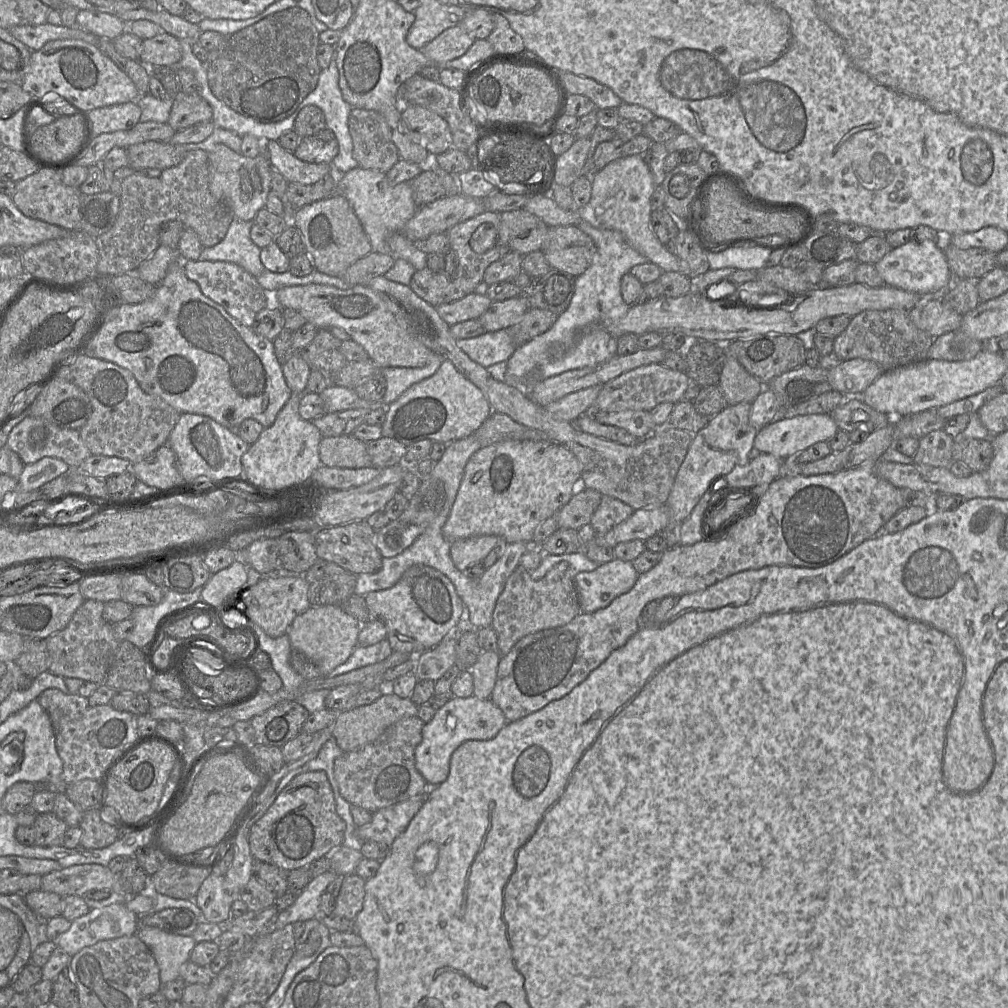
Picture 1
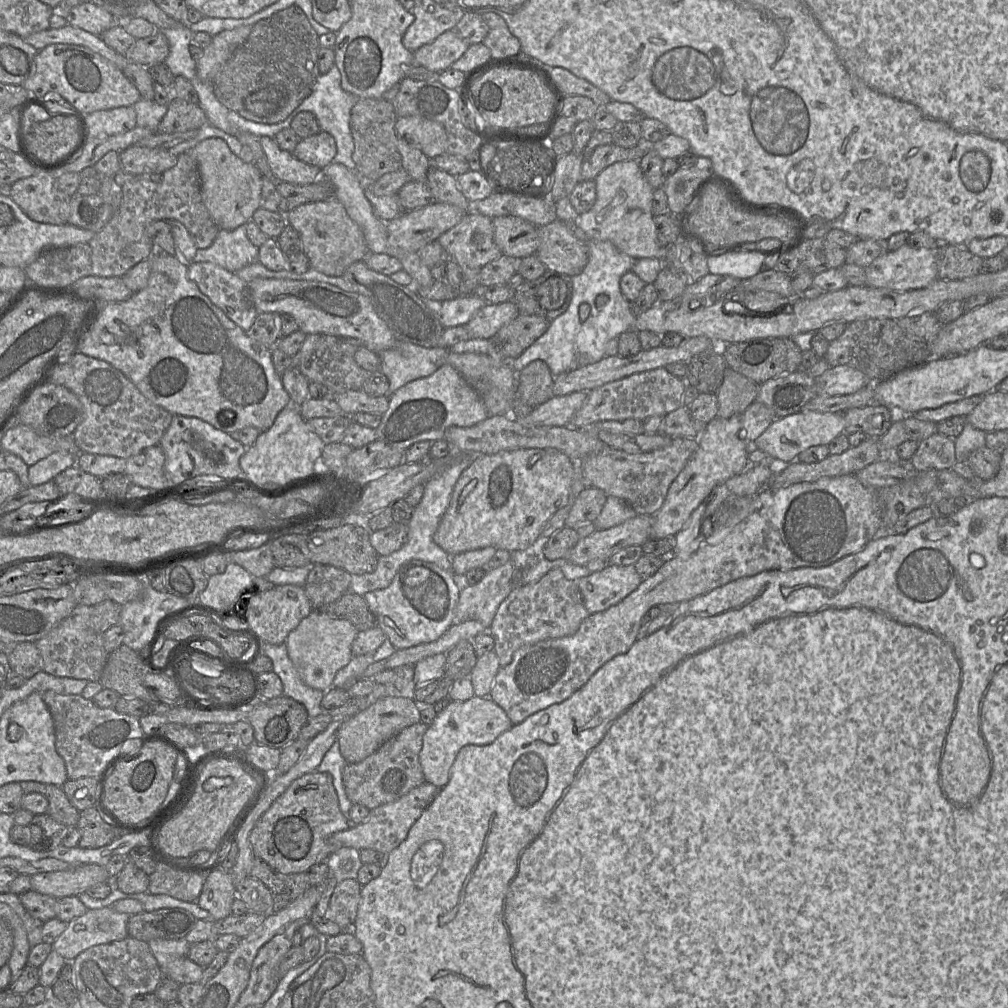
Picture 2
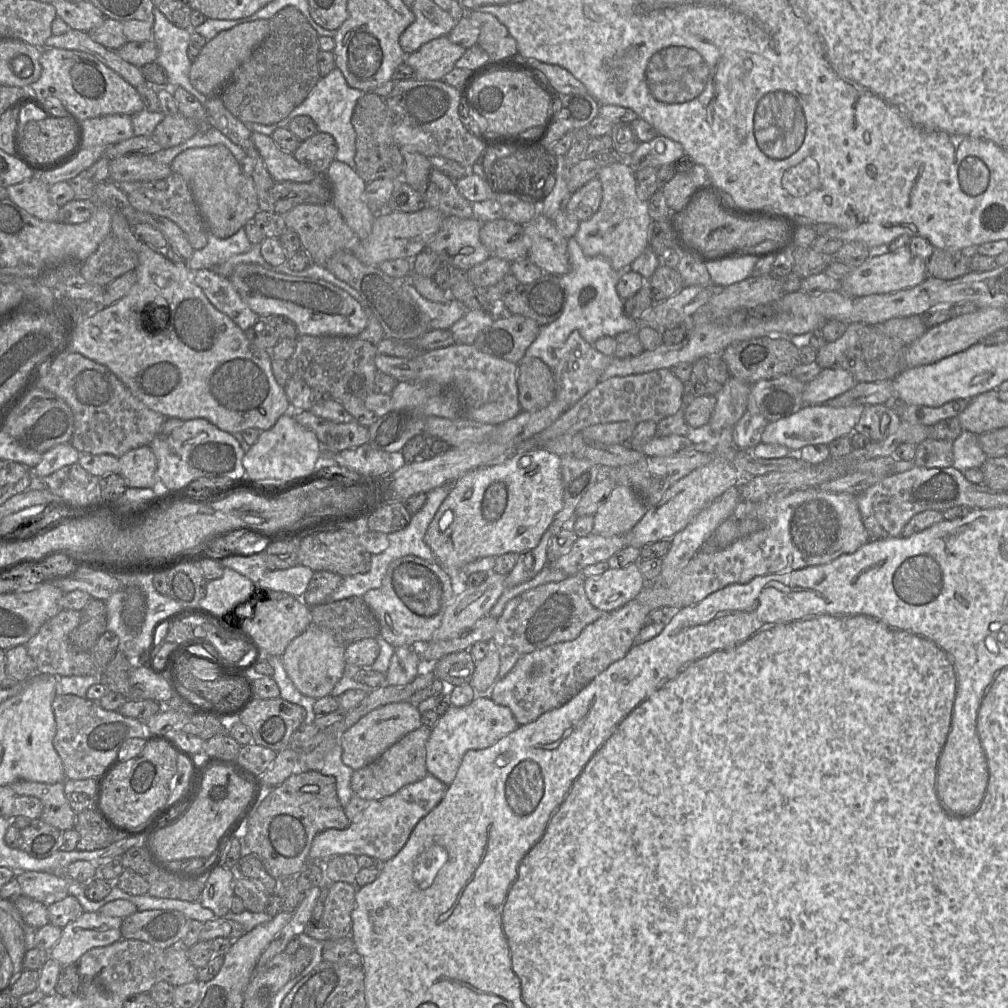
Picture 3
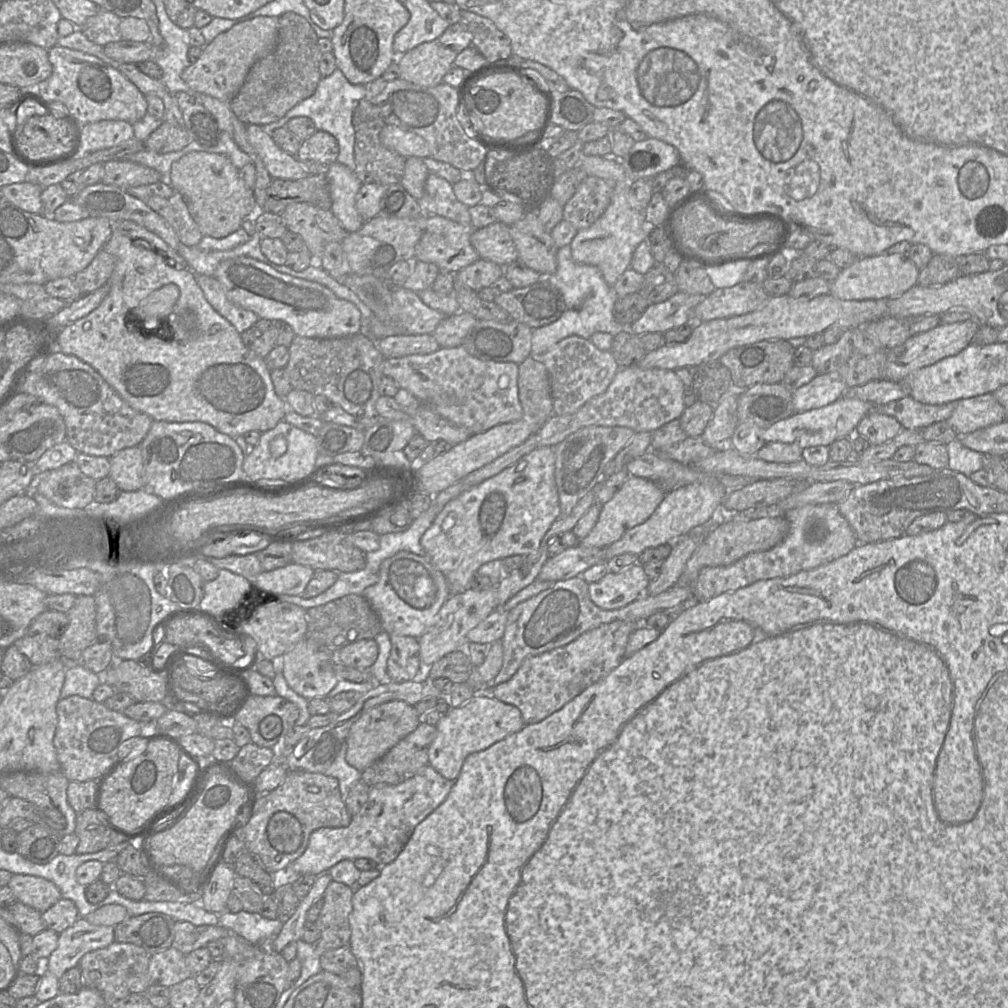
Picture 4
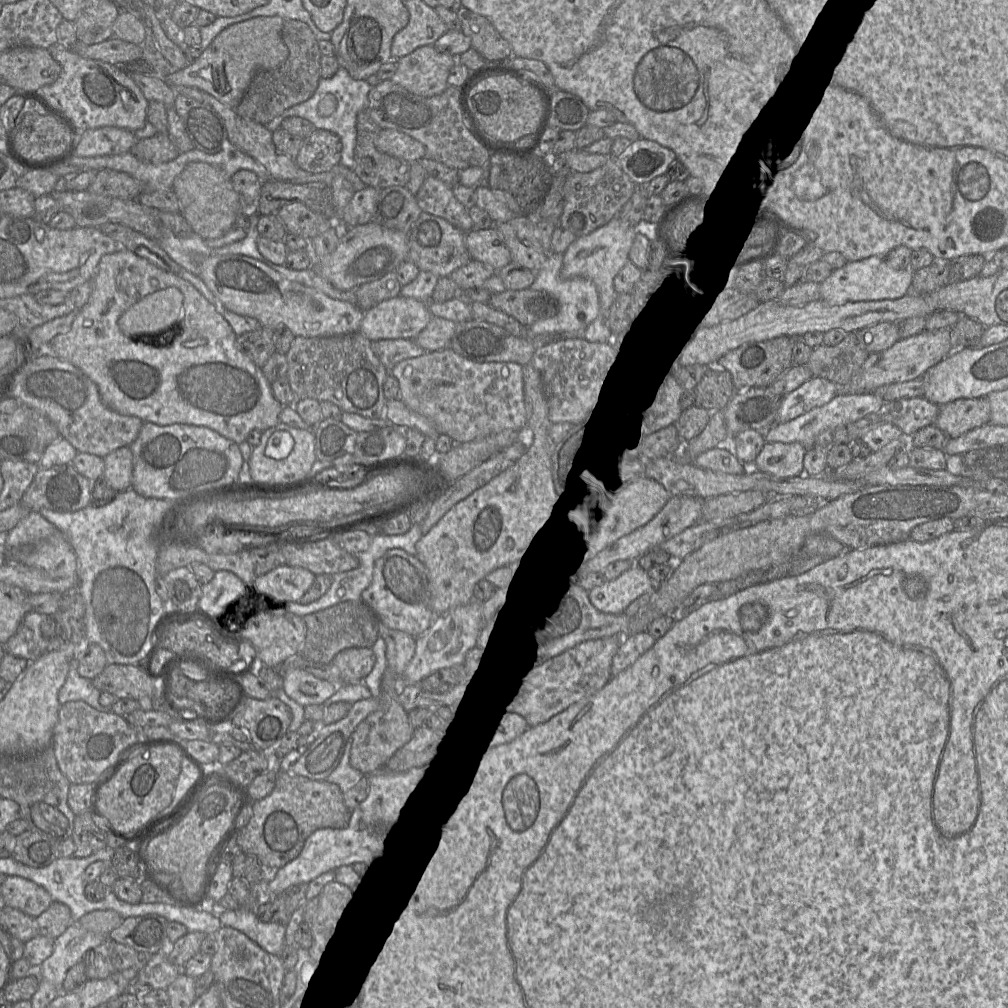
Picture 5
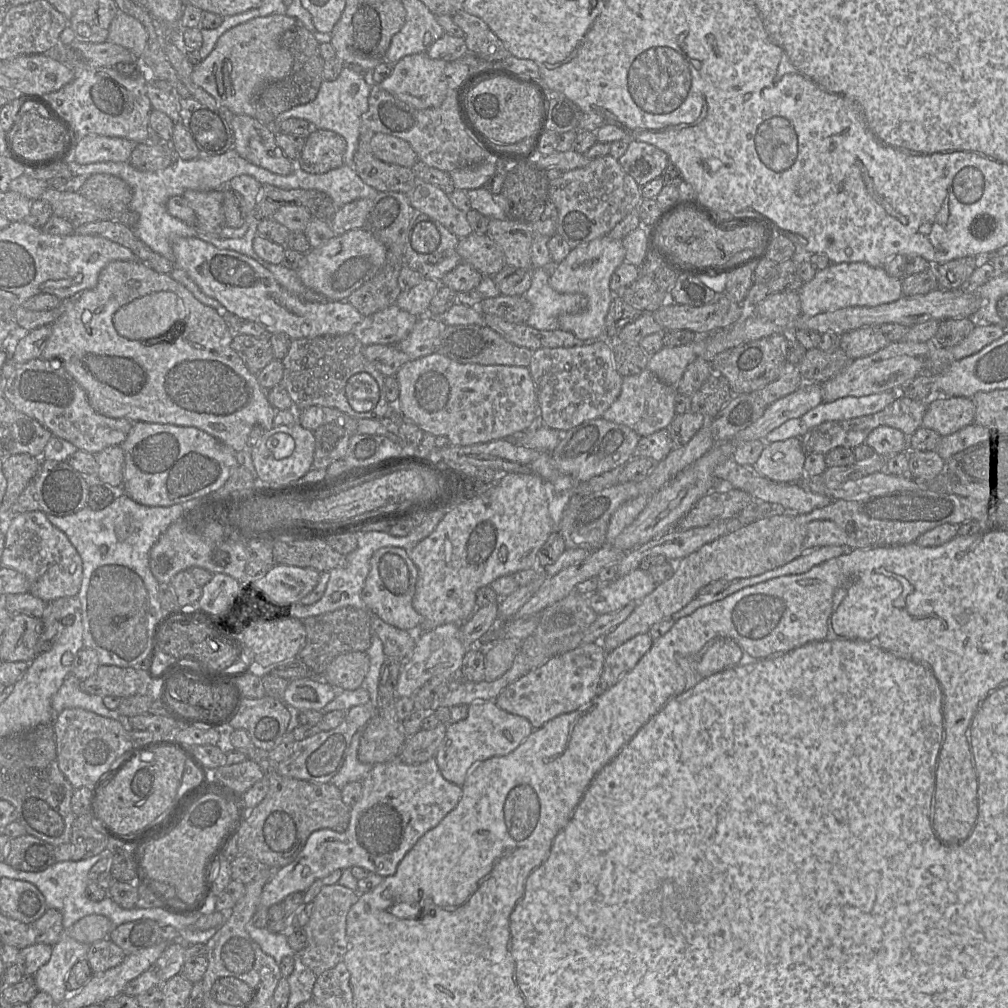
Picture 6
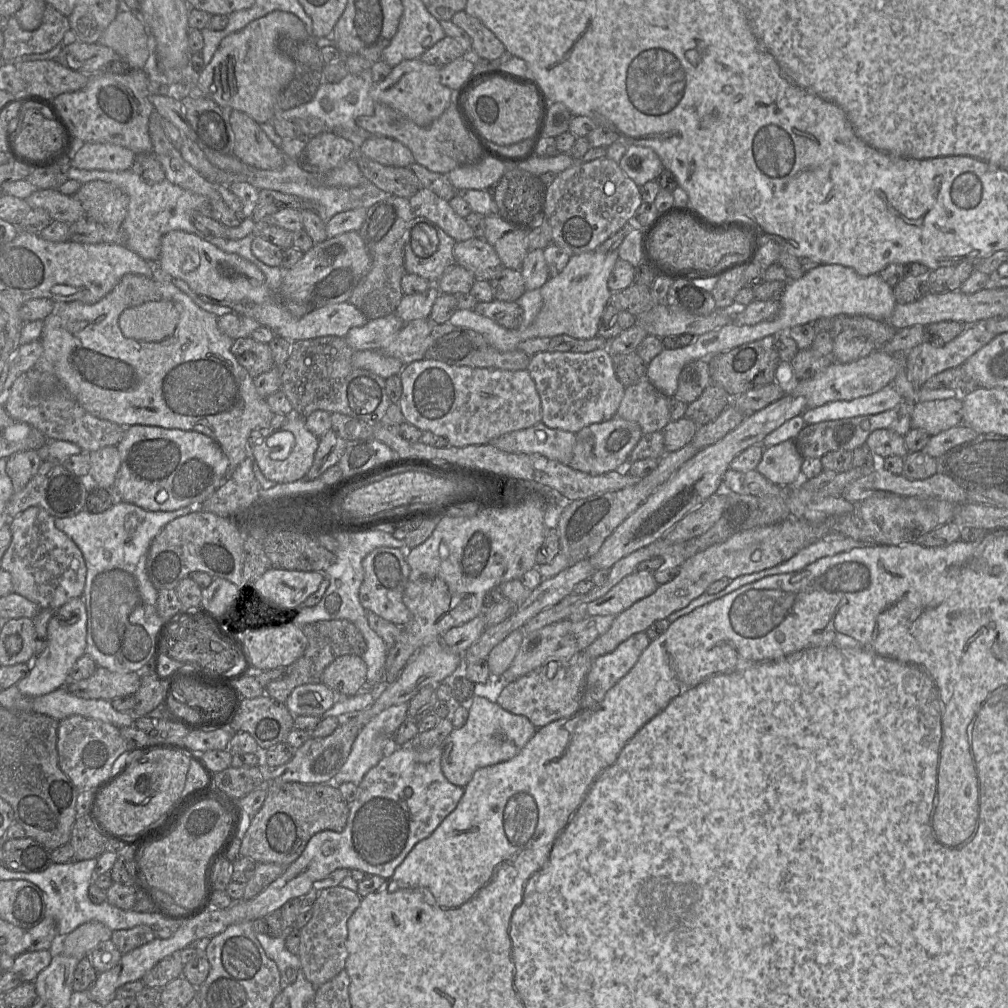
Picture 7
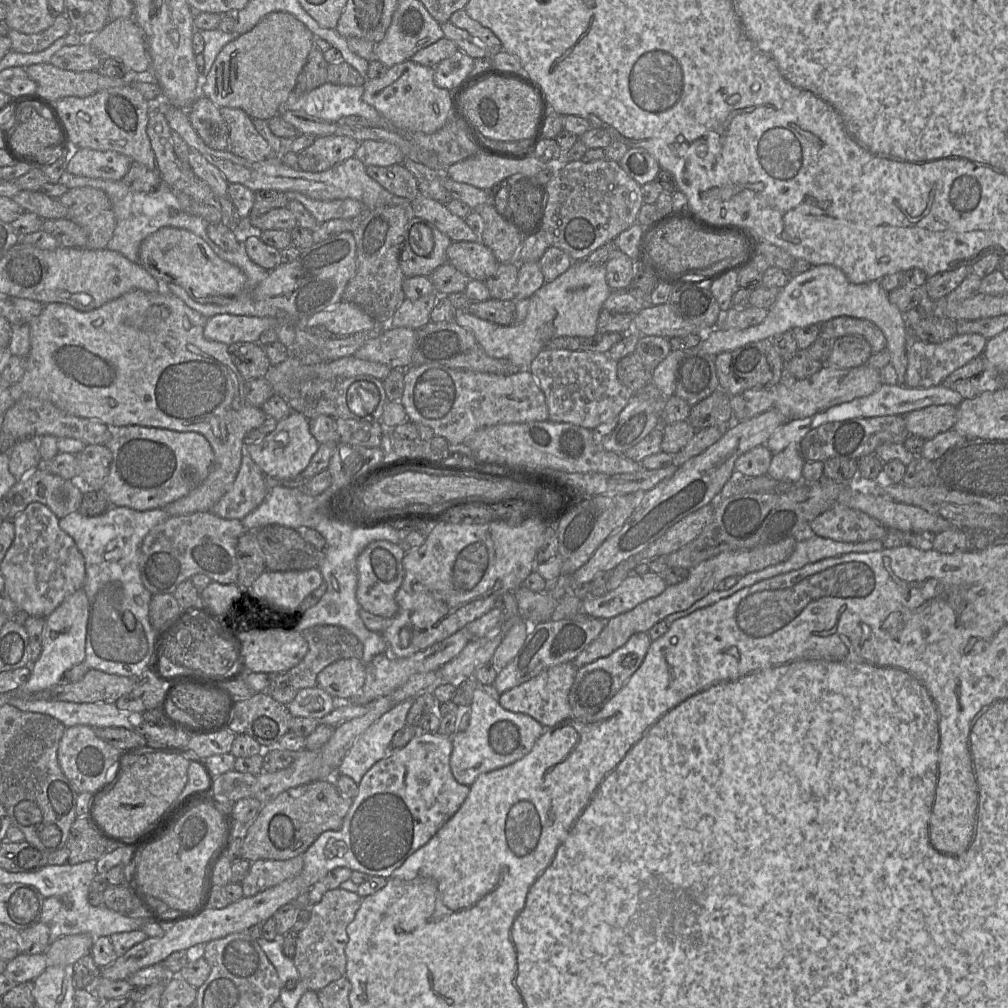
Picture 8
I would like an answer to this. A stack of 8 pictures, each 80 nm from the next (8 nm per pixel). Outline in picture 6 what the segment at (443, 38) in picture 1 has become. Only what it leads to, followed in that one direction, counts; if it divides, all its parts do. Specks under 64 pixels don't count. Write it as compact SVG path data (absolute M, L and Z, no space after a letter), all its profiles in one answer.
M427 52L408 55L394 64L392 73L380 83L380 86L398 99L418 109L437 107L449 93L445 77L447 64L448 62L442 59L429 57Z

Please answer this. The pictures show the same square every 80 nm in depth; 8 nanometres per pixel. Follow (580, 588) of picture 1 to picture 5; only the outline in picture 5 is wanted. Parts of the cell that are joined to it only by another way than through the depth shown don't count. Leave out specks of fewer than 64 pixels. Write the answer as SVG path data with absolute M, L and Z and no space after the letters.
M632 563L632 567L616 579L588 589L588 598L603 613L621 614L634 600L653 587L647 572Z

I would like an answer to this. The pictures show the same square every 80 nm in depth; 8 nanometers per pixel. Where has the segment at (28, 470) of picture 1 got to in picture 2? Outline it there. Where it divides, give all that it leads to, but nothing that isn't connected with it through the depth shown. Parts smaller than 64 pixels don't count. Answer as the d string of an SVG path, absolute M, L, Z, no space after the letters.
M57 451L39 460L28 469L28 478L32 486L52 481L59 473L76 465L76 455L66 451Z

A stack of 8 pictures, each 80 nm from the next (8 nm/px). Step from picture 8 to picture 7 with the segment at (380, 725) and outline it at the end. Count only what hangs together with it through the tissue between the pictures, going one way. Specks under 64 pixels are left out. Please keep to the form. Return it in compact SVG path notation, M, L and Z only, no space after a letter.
M401 703L399 705L391 706L375 716L373 719L371 719L360 730L352 745L350 754L346 762L333 778L332 782L336 786L339 786L345 782L352 782L353 784L358 786L366 773L371 768L375 767L389 752L390 749L397 748L393 740L394 734L396 733L400 725L408 717L408 709L408 703Z

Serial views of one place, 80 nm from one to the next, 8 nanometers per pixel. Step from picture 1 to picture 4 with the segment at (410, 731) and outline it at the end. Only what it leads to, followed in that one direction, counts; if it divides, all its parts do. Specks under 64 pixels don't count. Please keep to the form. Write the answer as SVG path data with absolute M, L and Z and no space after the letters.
M420 725L382 758L361 773L369 787L398 785L429 764L428 750L437 734L436 726Z

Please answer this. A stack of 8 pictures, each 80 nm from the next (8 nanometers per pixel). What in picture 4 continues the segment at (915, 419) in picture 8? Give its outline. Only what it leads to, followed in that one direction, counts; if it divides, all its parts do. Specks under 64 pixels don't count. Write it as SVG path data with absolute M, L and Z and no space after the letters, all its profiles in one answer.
M985 393L958 400L946 421L958 435L965 435L1004 420L1005 412L1002 405L993 393Z

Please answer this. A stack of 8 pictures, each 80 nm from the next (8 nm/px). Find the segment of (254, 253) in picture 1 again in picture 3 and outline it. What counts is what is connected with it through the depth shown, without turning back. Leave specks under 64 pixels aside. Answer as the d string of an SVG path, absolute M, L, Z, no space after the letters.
M244 227L226 239L219 239L209 233L207 245L200 250L194 250L186 263L191 271L210 269L215 265L223 264L235 255L248 252L252 246Z

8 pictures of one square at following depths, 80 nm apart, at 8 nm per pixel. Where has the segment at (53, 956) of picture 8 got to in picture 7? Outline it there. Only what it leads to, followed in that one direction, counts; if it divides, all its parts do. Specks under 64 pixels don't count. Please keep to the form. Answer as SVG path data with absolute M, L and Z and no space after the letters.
M91 921L84 923L60 940L54 954L82 959L100 943L110 940L112 931L104 924Z

